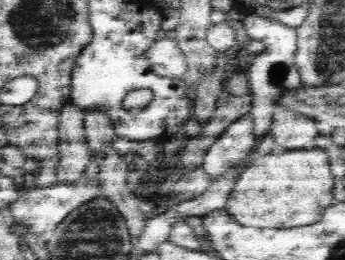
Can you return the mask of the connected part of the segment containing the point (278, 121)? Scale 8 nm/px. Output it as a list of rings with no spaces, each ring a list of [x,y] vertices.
[[[279,108],[275,112],[270,134],[277,151],[281,148],[294,151],[313,148],[314,138],[318,135],[318,128],[314,120],[302,114],[295,114]]]

